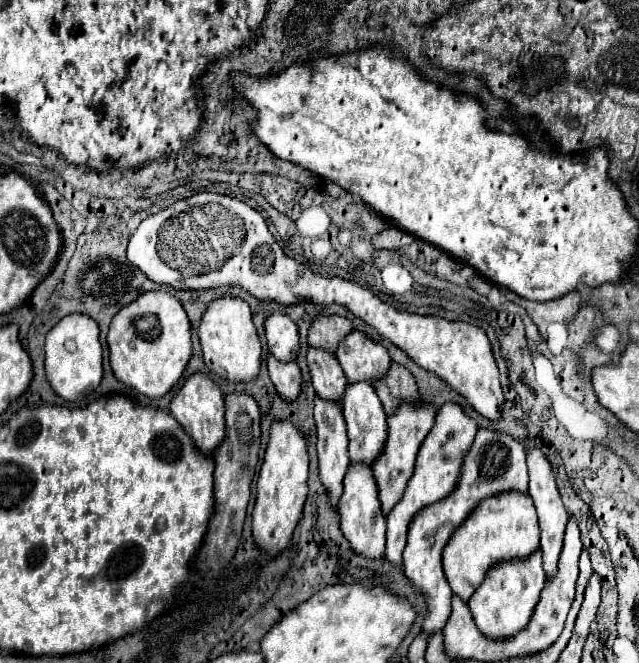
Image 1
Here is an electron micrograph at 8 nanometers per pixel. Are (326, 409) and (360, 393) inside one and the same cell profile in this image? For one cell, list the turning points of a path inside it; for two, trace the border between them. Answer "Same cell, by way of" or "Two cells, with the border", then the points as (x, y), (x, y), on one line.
Two cells, with the border (341, 403), (342, 412), (347, 426), (347, 435), (349, 440), (349, 457), (351, 463)

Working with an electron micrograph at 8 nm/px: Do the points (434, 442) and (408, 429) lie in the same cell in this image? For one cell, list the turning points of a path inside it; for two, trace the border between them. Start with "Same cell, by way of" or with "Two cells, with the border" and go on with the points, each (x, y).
Two cells, with the border (391, 510), (403, 496), (406, 484), (410, 476), (412, 476), (420, 446), (423, 444), (428, 432), (432, 429), (432, 426), (434, 426), (437, 409)

